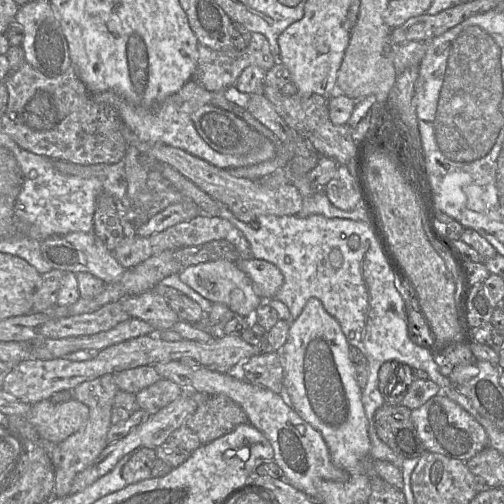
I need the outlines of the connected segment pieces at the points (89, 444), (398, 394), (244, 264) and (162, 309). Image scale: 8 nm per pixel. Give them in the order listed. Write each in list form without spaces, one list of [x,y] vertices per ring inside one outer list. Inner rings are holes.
[[[112,374],[85,381],[73,389],[73,398],[88,407],[89,417],[80,430],[62,442],[54,445],[49,452],[55,474],[55,497],[70,495],[71,485],[76,475],[92,465],[103,449],[108,445],[107,432],[112,425],[111,413],[113,400],[118,391],[119,388]]]
[[[396,361],[384,362],[378,372],[378,388],[384,403],[401,405],[413,381],[412,368]]]
[[[239,259],[234,262],[249,277],[262,300],[273,299],[283,284],[283,274],[274,264],[262,259]]]
[[[154,290],[126,297],[121,303],[130,318],[149,323],[155,333],[167,331],[179,321],[178,315],[170,308],[167,301]]]

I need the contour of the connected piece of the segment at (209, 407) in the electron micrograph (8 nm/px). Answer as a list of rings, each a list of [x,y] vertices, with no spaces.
[[[200,395],[197,409],[186,419],[184,425],[192,430],[204,445],[230,433],[243,423],[248,423],[246,413],[228,397]]]

